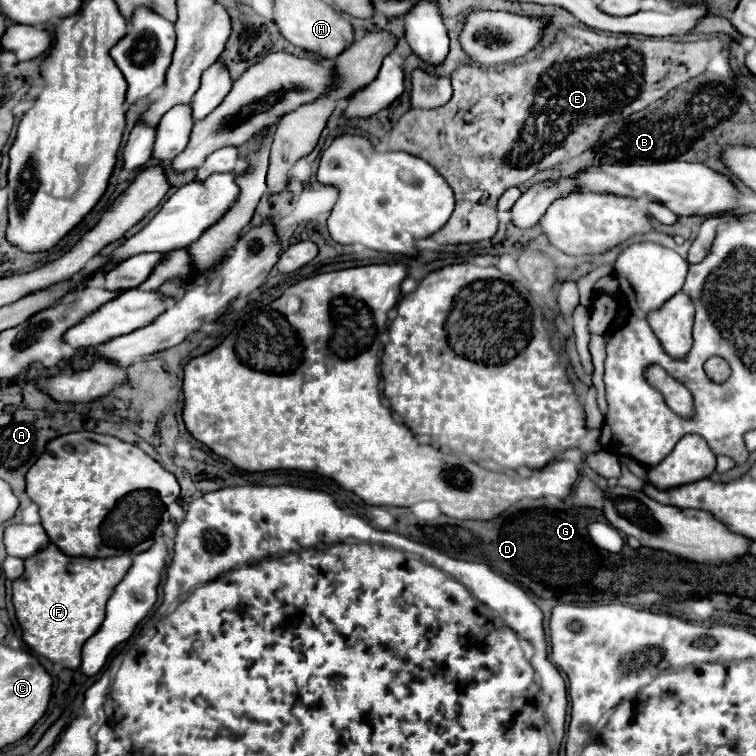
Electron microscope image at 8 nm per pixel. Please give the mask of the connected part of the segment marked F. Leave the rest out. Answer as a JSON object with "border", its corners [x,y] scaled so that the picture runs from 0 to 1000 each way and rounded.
{"border":[[[71,718],[42,734],[32,742],[32,761],[19,769],[16,774],[16,795],[21,806],[21,819],[29,829],[29,845],[32,851],[50,866],[66,872],[69,877],[79,877],[90,885],[106,882],[106,861],[114,845],[119,845],[130,829],[138,821],[140,811],[140,795],[146,792],[151,776],[164,766],[175,747],[172,734],[156,734],[156,737],[140,737],[140,739],[116,739],[116,737],[93,737],[85,729],[79,729]]]}

